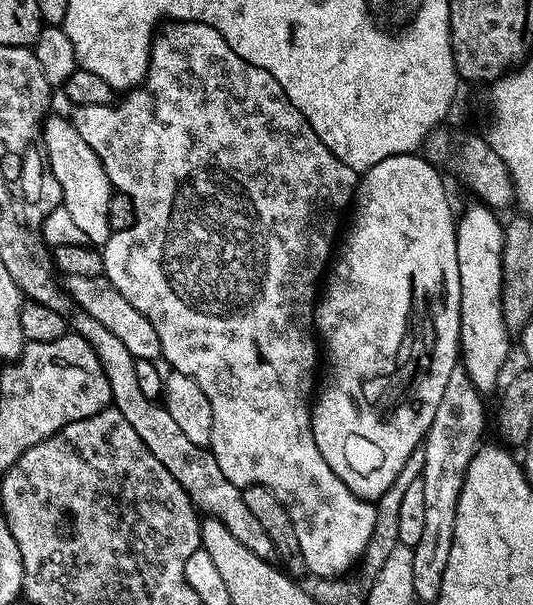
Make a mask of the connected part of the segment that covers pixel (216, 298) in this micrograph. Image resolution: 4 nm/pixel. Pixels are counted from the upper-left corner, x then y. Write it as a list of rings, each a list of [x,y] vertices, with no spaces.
[[[168,21],[155,34],[152,54],[148,57],[148,74],[136,88],[127,90],[121,97],[124,98],[121,101],[119,98],[111,105],[78,105],[70,113],[73,127],[78,135],[82,135],[82,139],[86,139],[86,143],[90,143],[94,155],[98,155],[113,190],[128,195],[136,212],[133,226],[128,230],[113,232],[103,245],[103,276],[126,297],[130,307],[150,319],[158,335],[160,357],[168,360],[175,372],[194,379],[194,383],[206,391],[206,399],[210,399],[210,411],[214,411],[210,448],[214,459],[218,459],[218,467],[222,467],[222,475],[226,475],[230,483],[241,487],[265,485],[284,504],[290,515],[290,523],[294,523],[294,532],[298,534],[298,547],[302,547],[305,570],[312,573],[313,578],[343,577],[359,562],[366,543],[370,543],[370,535],[374,535],[376,507],[373,502],[354,495],[354,491],[350,491],[350,487],[346,487],[346,483],[342,483],[342,479],[330,471],[330,463],[322,459],[322,451],[318,451],[318,443],[314,443],[312,434],[310,394],[318,381],[318,337],[314,332],[314,310],[318,300],[316,284],[319,281],[321,284],[329,268],[338,241],[336,220],[343,215],[347,205],[349,208],[353,204],[358,174],[346,167],[346,163],[342,163],[342,159],[333,155],[326,143],[318,139],[314,127],[310,127],[304,116],[290,104],[280,92],[280,84],[269,73],[253,69],[250,63],[234,55],[232,48],[218,36],[215,29],[197,21]]]

